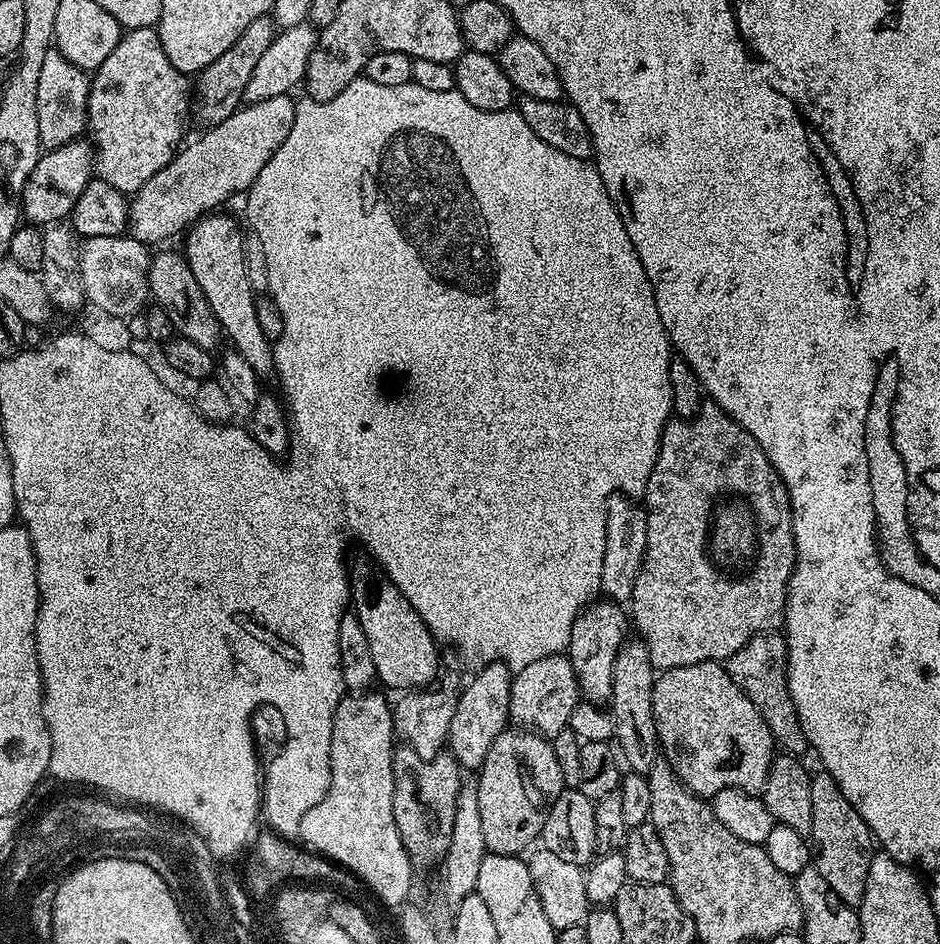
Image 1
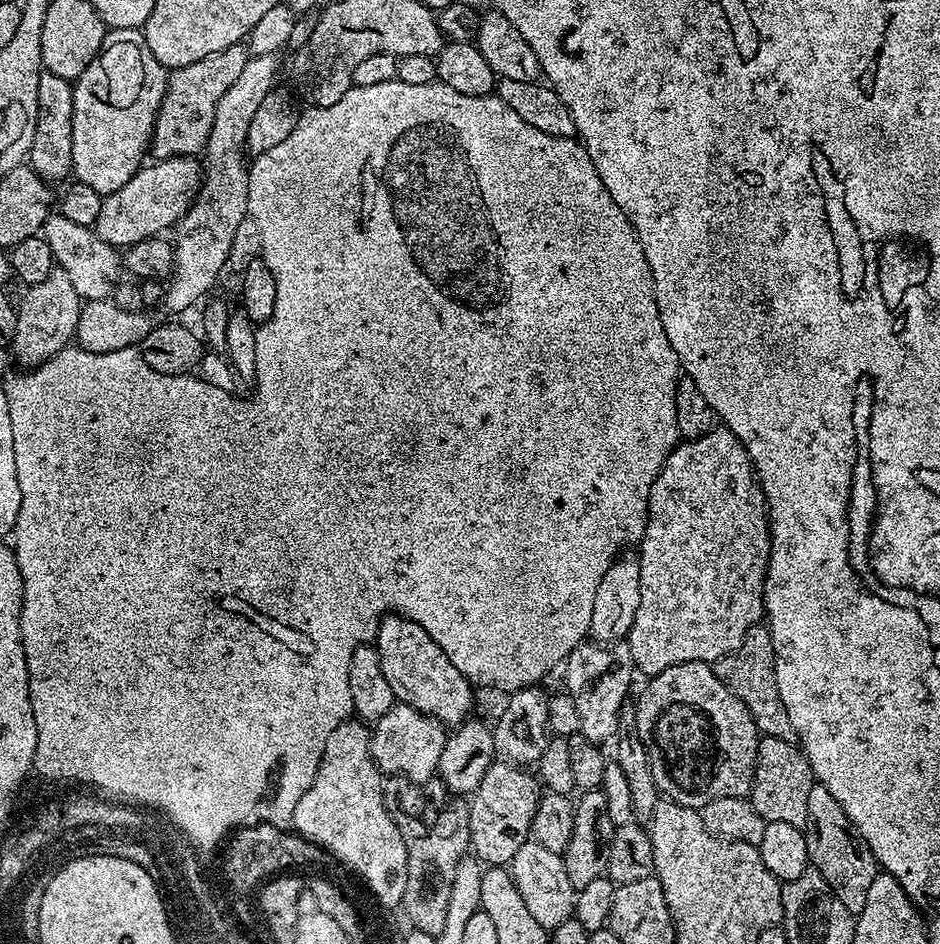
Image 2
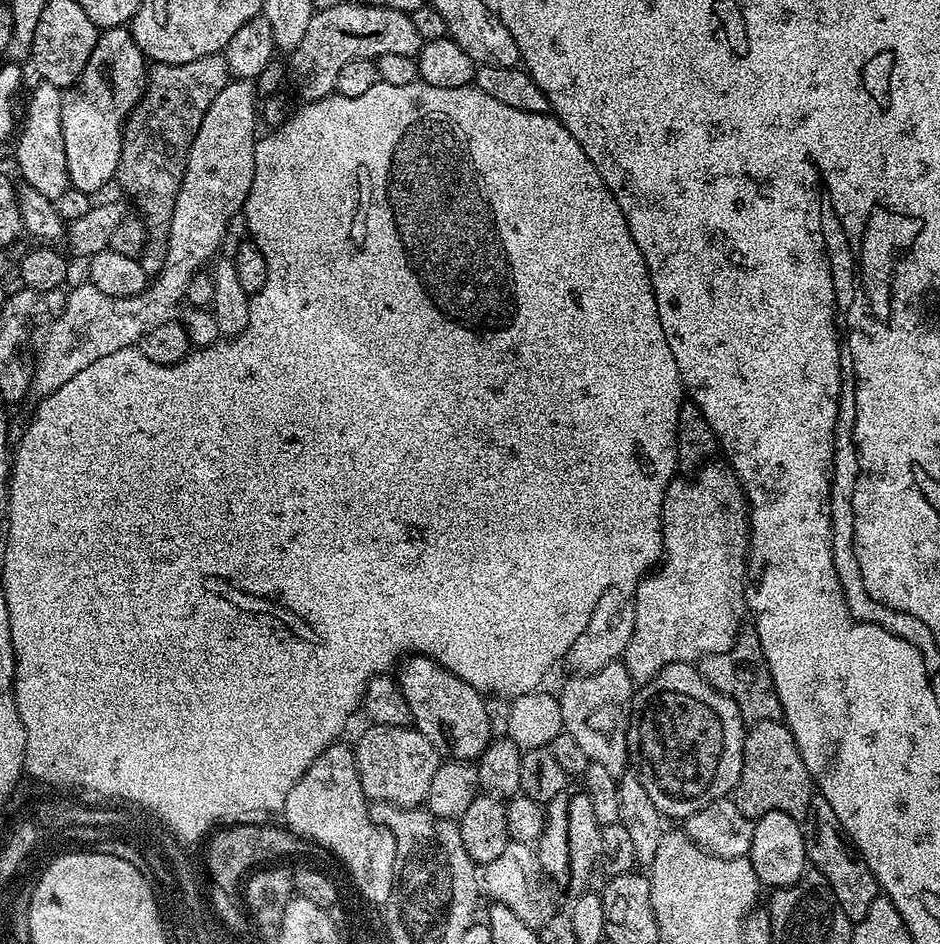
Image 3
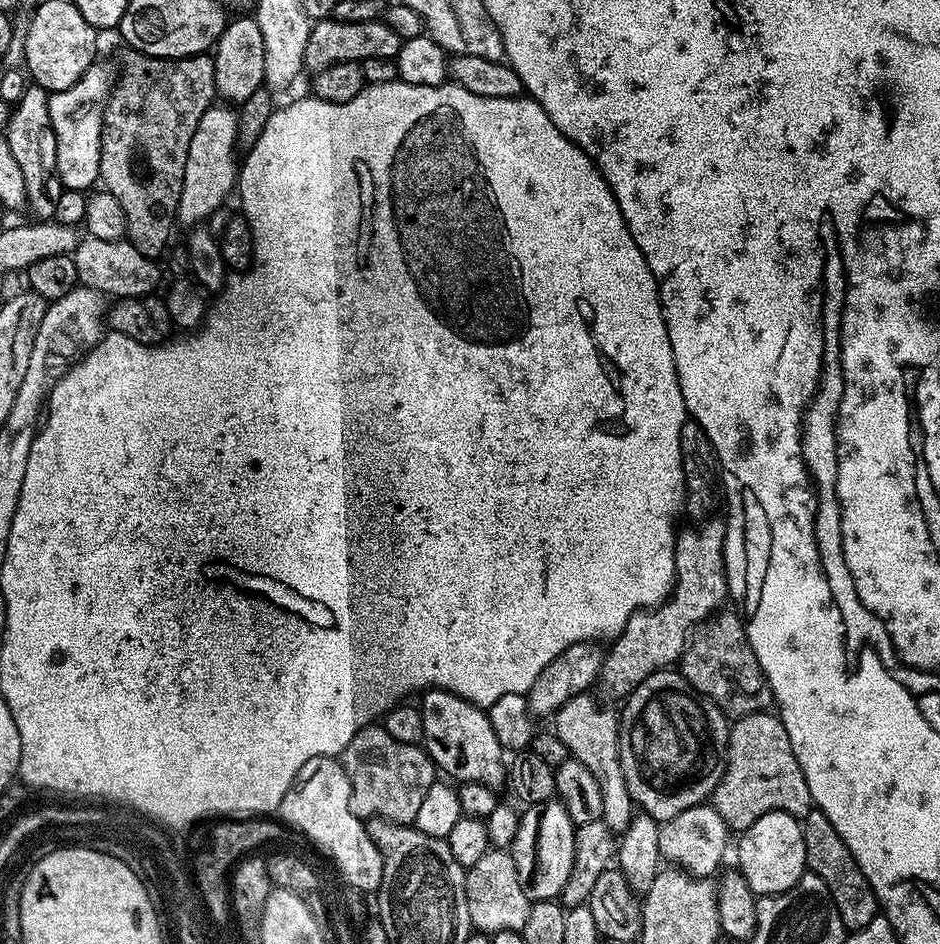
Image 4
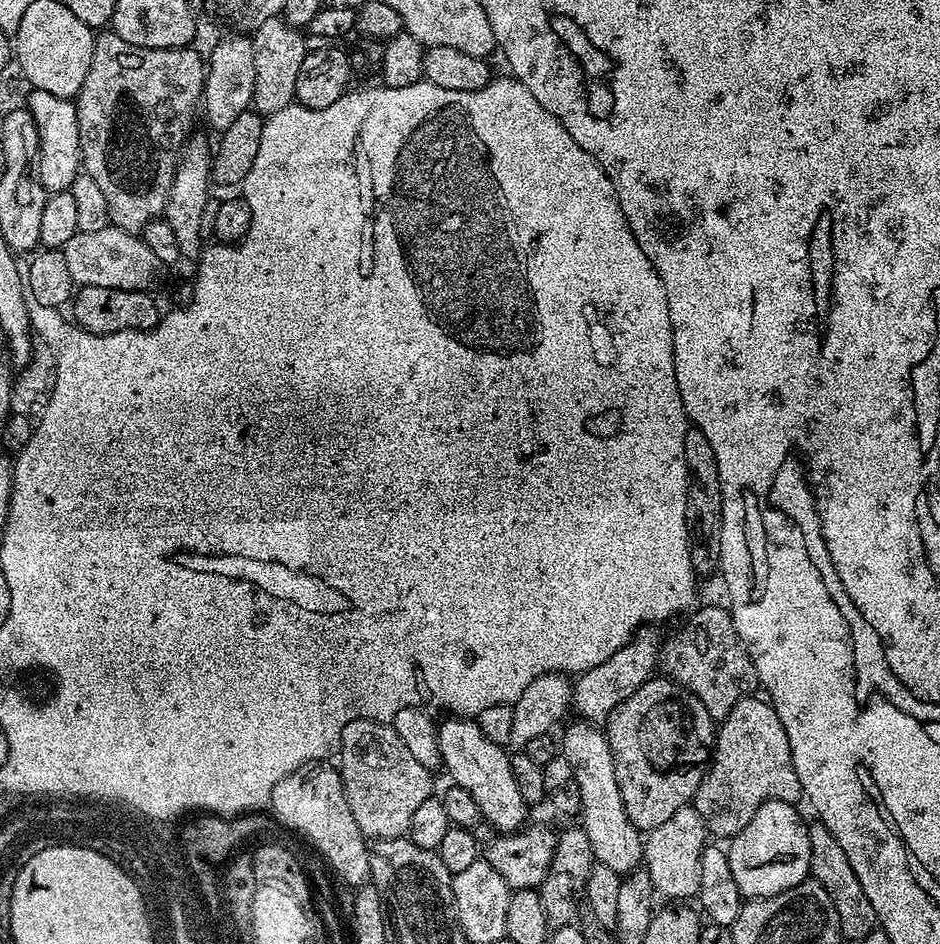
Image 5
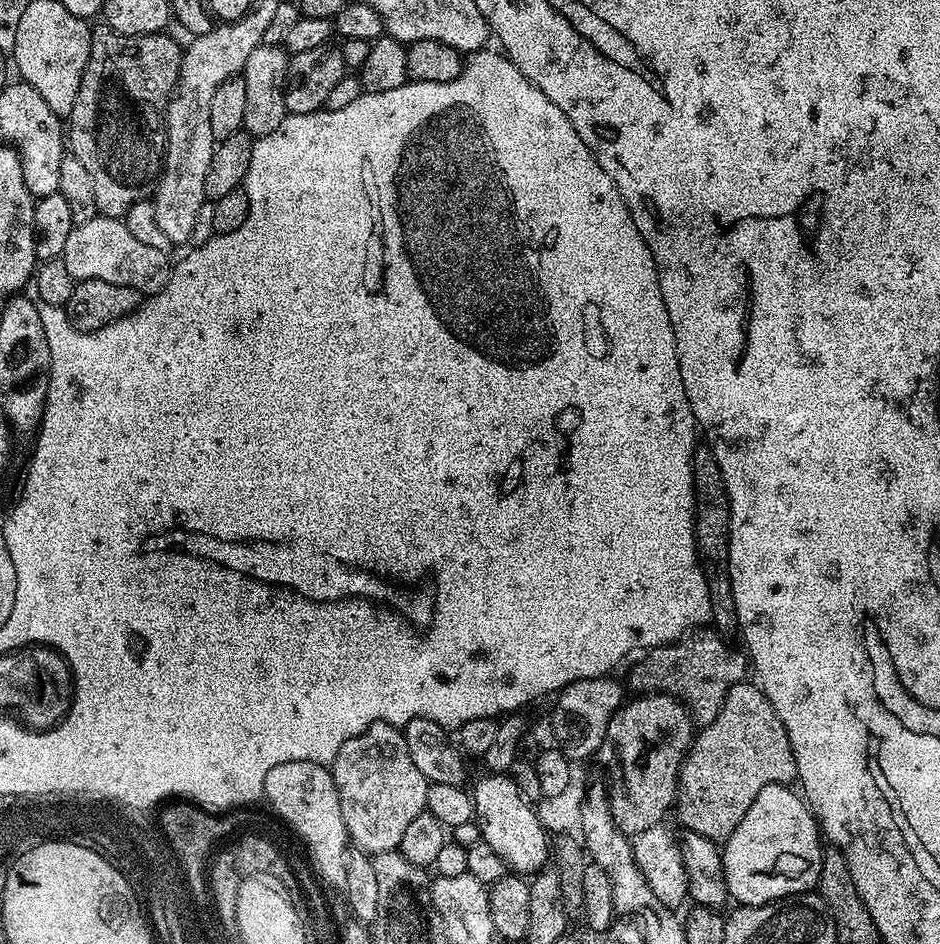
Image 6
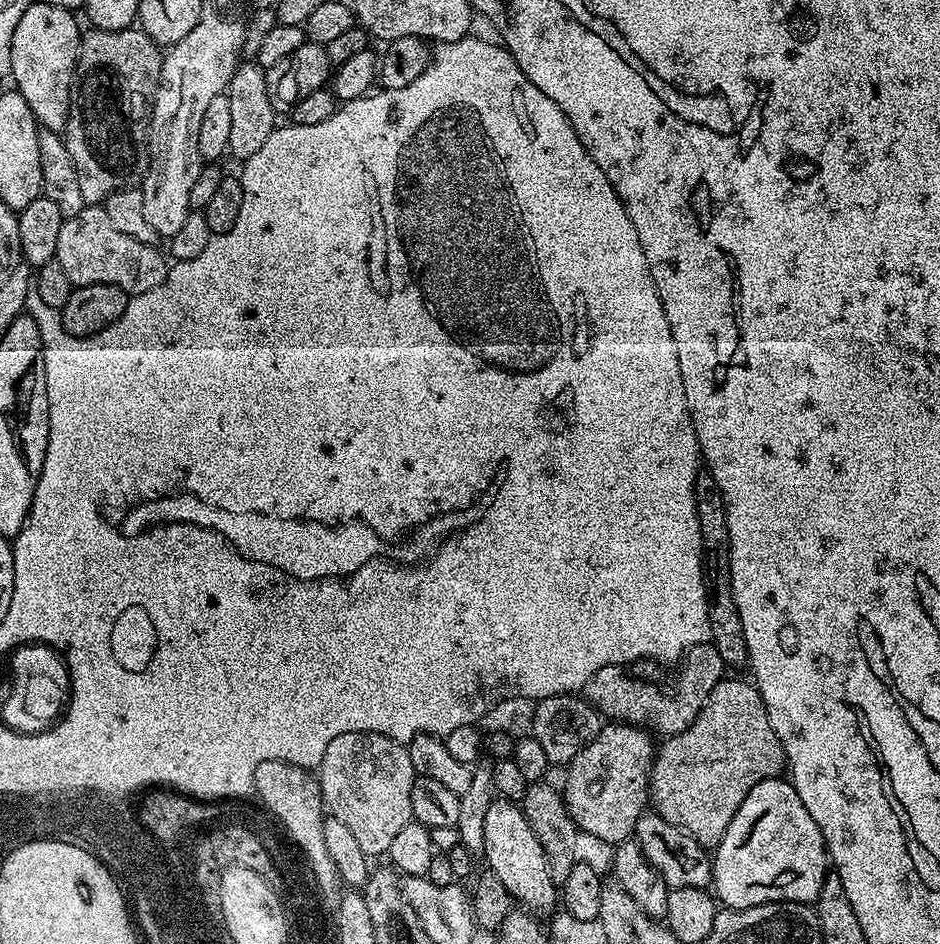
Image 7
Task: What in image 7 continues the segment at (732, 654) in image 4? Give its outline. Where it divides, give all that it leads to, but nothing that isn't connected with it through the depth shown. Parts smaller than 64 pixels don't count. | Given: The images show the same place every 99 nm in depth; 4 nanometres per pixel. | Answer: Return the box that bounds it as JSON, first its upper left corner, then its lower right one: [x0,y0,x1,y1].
[582,642,725,738]

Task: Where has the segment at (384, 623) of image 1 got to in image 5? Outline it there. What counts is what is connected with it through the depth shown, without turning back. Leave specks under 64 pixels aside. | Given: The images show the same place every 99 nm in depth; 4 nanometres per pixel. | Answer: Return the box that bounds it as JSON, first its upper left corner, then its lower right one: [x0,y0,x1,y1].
[436,718,530,834]

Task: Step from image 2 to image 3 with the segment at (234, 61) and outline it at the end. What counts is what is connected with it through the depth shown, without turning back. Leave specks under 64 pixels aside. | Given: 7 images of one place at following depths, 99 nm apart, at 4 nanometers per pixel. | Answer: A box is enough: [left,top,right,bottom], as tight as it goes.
[115,55,230,278]

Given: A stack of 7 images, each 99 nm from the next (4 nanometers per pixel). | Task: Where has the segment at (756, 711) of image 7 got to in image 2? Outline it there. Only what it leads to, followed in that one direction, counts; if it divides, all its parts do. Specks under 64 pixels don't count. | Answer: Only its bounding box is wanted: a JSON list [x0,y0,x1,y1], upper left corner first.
[750,735,813,829]

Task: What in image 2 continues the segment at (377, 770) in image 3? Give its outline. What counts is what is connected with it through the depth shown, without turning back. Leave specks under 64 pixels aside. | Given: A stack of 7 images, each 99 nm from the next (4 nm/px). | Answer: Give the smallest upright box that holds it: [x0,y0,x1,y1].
[368,702,445,784]

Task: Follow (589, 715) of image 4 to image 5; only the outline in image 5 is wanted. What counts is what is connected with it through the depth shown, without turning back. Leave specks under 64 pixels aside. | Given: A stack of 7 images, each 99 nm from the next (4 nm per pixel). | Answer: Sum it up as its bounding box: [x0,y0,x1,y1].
[562,722,644,874]

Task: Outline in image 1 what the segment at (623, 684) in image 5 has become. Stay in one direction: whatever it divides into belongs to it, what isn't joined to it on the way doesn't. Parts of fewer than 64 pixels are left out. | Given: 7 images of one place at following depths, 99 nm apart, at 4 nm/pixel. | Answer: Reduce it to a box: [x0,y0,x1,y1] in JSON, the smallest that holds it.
[630,402,796,669]

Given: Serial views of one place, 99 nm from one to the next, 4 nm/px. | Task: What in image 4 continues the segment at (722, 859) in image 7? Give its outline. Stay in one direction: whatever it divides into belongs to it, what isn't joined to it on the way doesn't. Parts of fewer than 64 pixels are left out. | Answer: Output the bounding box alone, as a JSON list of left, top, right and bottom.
[736,812,806,897]

